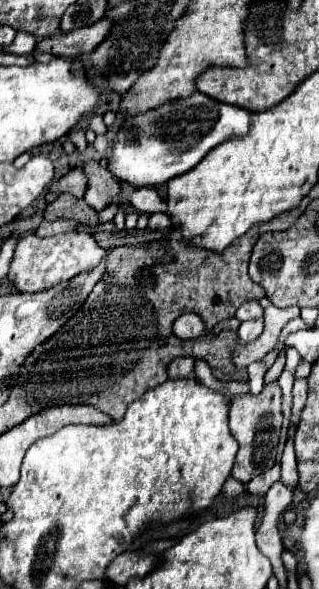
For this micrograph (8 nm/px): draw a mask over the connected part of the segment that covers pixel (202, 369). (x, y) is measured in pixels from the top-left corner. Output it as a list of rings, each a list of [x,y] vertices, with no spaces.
[[[196,361],[194,363],[194,373],[198,375],[198,379],[206,385],[206,387],[212,387],[212,389],[222,389],[222,381],[218,381],[216,377],[212,377],[212,371],[210,367],[206,365],[206,361]]]

